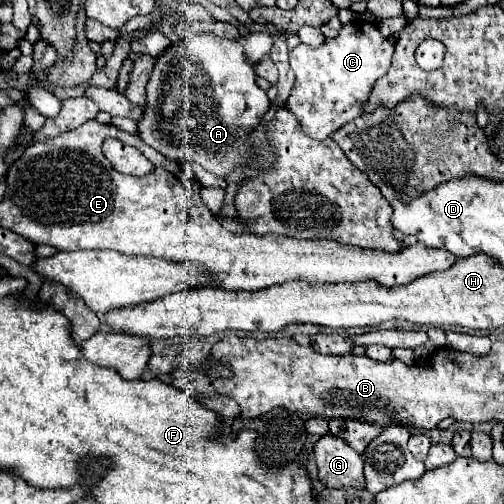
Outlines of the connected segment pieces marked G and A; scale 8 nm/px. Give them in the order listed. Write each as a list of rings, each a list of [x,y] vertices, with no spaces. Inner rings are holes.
[[[324,435],[314,445],[318,479],[326,487],[364,489],[364,459],[340,437]]]
[[[200,33],[190,41],[174,43],[162,57],[156,59],[148,83],[146,115],[144,121],[138,123],[138,137],[176,163],[192,159],[216,177],[226,179],[238,165],[246,165],[246,159],[250,157],[246,153],[246,139],[260,125],[270,109],[270,99],[266,91],[256,85],[256,73],[252,69],[256,61],[268,55],[270,47],[272,35],[268,33],[248,33],[246,37],[238,37],[236,41],[220,39],[210,33]],[[236,93],[240,95],[240,103],[236,103],[236,97],[230,97]]]

